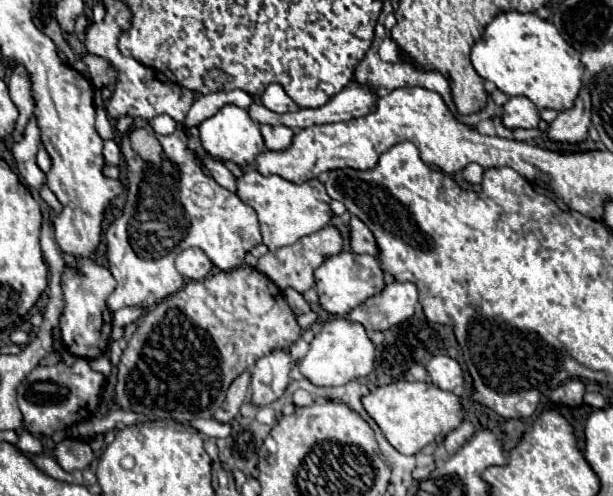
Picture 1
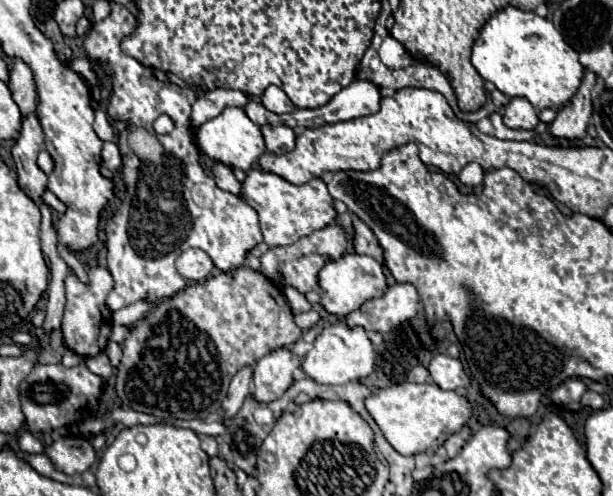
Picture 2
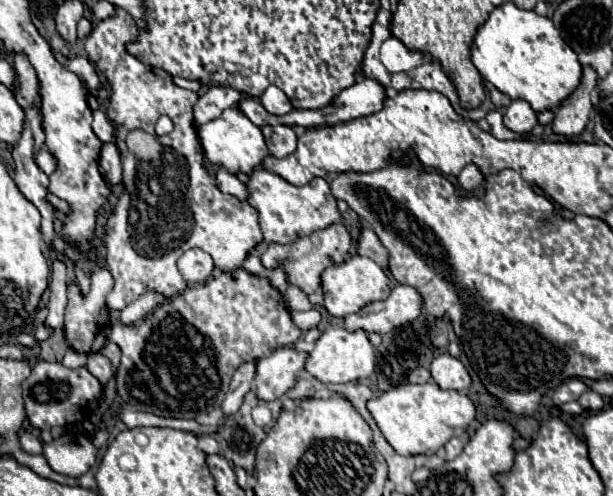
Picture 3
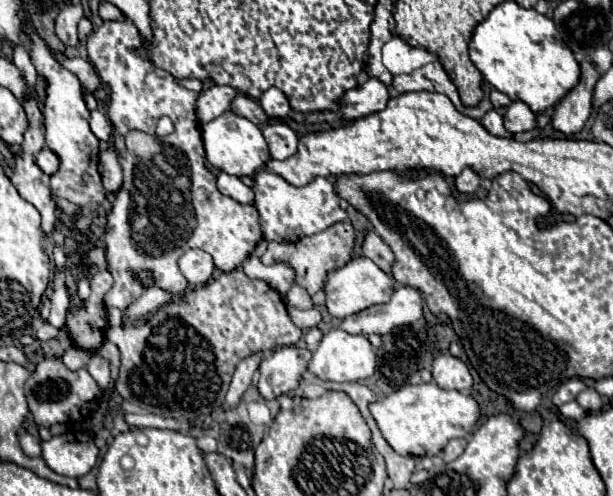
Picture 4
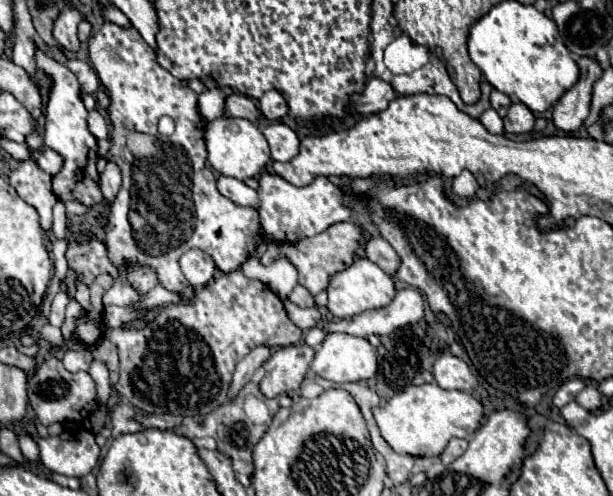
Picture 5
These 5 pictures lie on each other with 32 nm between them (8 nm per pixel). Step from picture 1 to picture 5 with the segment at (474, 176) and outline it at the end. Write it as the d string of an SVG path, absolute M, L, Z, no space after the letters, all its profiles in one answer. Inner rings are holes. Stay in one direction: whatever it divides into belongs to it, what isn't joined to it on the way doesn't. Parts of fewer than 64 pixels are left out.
M464 170L460 176L456 176L454 180L452 180L452 192L456 194L456 196L464 196L464 198L470 198L470 196L474 196L476 194L476 190L478 190L478 180L472 176L472 172L470 170Z

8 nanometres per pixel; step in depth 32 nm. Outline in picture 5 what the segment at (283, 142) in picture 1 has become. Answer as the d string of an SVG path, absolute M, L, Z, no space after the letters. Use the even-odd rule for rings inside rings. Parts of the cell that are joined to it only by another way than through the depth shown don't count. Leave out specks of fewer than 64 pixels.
M280 120L270 122L268 126L264 126L262 134L266 136L266 140L270 144L272 160L288 162L288 160L292 160L298 154L300 140L298 140L296 132L290 126L286 126L284 122L280 122Z

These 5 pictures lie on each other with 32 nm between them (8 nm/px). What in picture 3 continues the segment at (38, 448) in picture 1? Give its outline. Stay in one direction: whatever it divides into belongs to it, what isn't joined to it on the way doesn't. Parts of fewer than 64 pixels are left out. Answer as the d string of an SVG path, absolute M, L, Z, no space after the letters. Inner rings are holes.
M22 432L20 434L20 446L24 452L28 454L42 454L42 440L36 438L34 434L30 432Z

